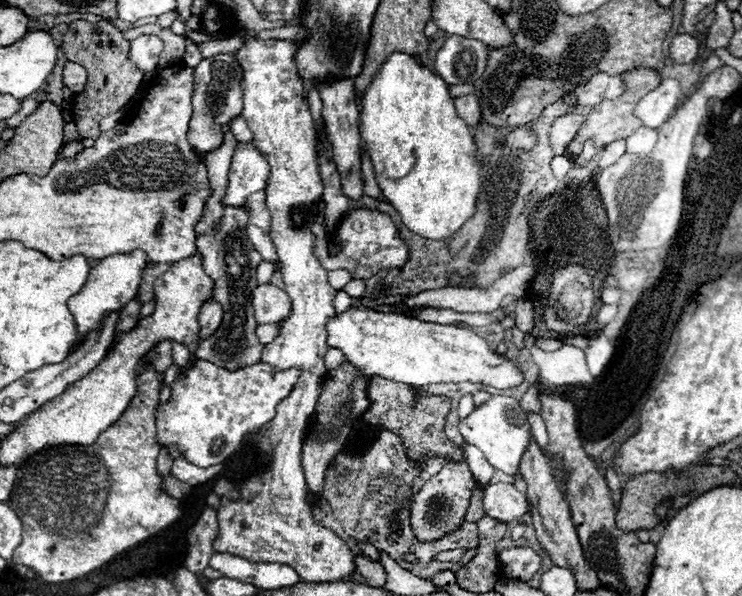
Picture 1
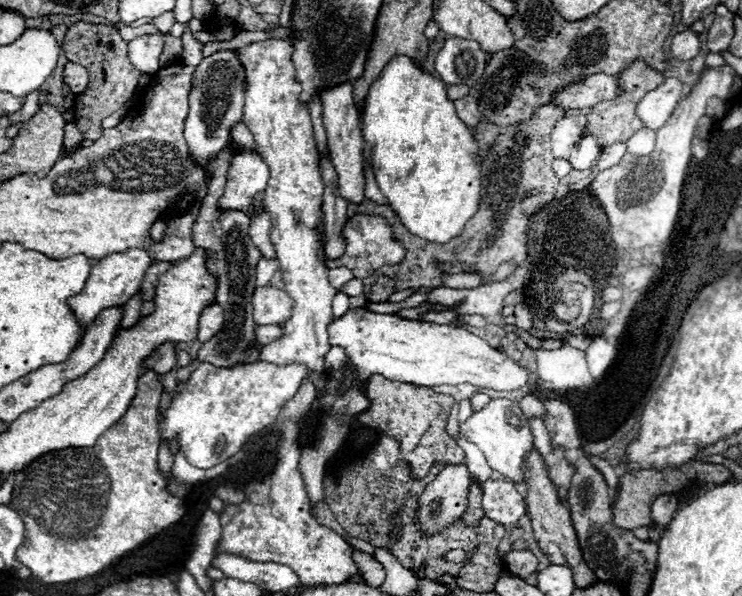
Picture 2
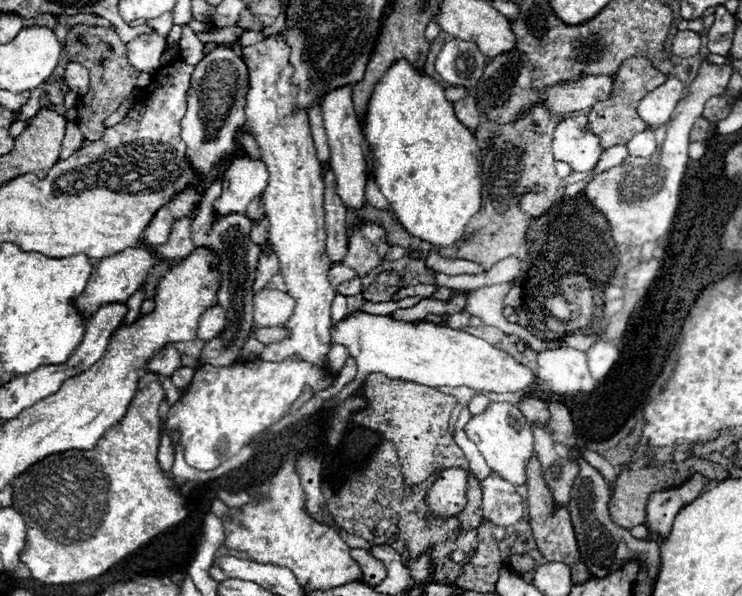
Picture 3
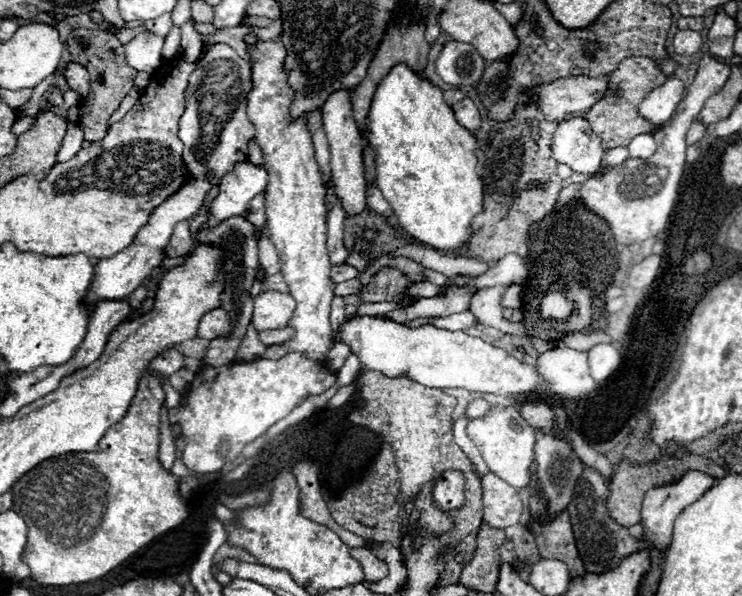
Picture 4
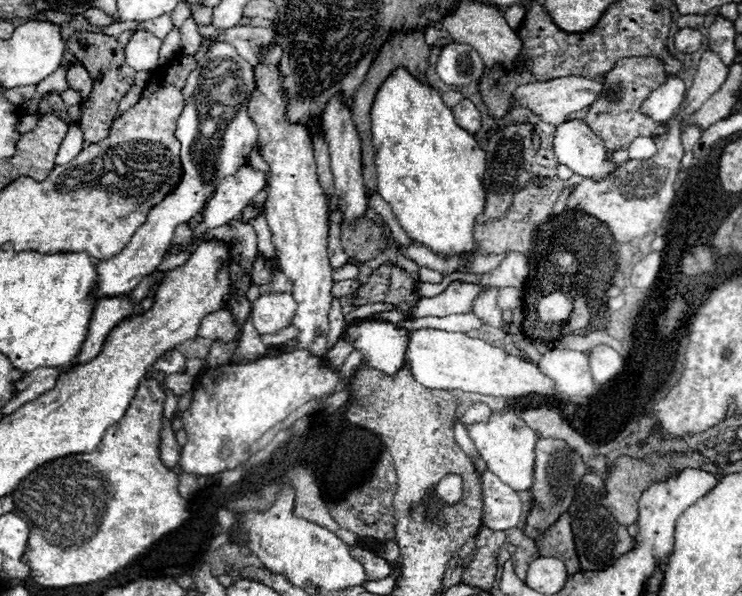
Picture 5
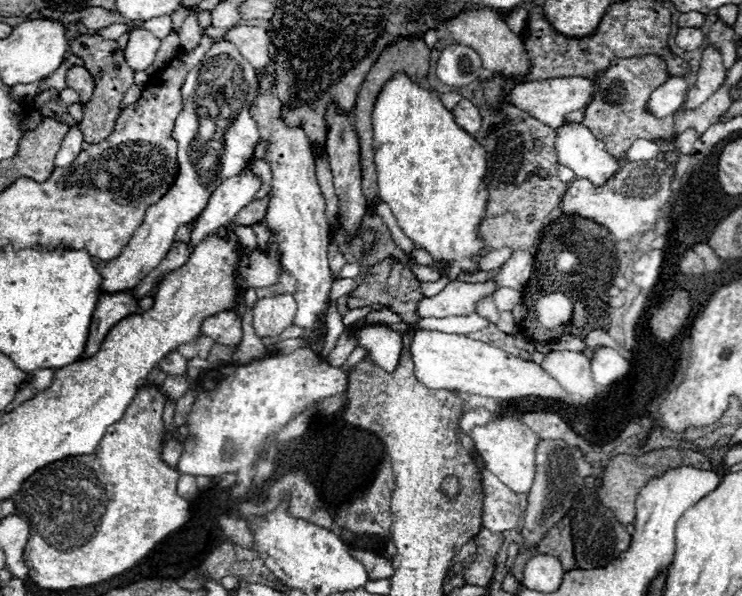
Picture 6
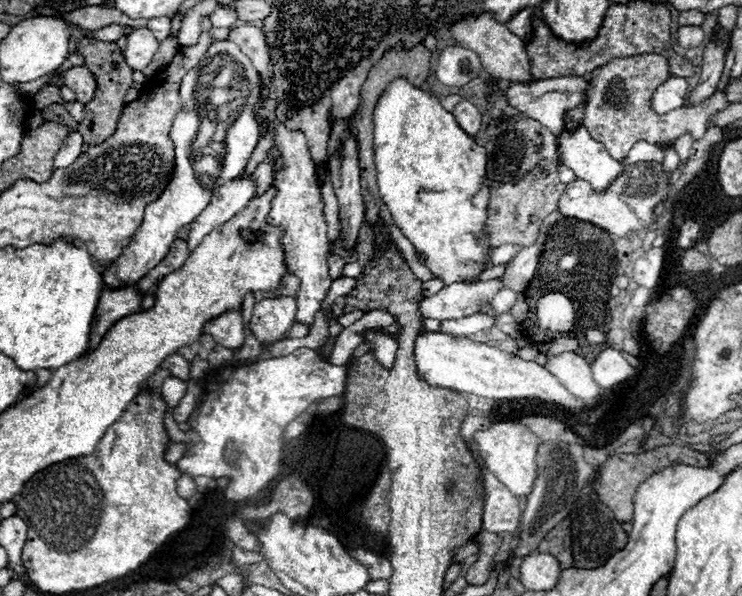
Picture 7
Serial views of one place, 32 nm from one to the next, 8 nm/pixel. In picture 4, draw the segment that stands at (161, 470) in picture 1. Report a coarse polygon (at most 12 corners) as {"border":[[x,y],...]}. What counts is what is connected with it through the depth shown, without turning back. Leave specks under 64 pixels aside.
{"border":[[160,410],[158,460],[166,470],[174,466],[176,444],[168,424],[168,410]]}

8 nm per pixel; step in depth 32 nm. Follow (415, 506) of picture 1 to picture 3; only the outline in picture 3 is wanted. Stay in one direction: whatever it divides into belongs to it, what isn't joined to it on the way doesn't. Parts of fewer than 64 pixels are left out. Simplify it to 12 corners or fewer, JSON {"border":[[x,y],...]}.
{"border":[[446,468],[428,488],[432,514],[452,518],[466,506],[468,472]]}

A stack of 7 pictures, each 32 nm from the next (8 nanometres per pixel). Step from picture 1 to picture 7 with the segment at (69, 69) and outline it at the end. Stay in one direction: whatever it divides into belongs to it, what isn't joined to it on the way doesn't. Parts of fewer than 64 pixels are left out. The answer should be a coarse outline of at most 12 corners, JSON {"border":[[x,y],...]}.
{"border":[[86,66],[64,74],[64,84],[76,92],[80,104],[94,98],[96,80]]}

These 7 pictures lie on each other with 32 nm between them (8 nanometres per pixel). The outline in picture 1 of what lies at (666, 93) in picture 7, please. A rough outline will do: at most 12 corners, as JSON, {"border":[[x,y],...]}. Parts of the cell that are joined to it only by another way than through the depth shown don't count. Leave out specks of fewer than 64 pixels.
{"border":[[664,80],[638,102],[642,126],[660,128],[680,98],[680,84]]}

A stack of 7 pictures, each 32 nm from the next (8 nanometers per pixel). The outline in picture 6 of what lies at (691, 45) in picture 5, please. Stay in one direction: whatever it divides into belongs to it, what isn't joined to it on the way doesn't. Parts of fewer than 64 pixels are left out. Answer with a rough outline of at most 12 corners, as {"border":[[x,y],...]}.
{"border":[[680,28],[676,44],[688,52],[700,48],[700,28]]}

